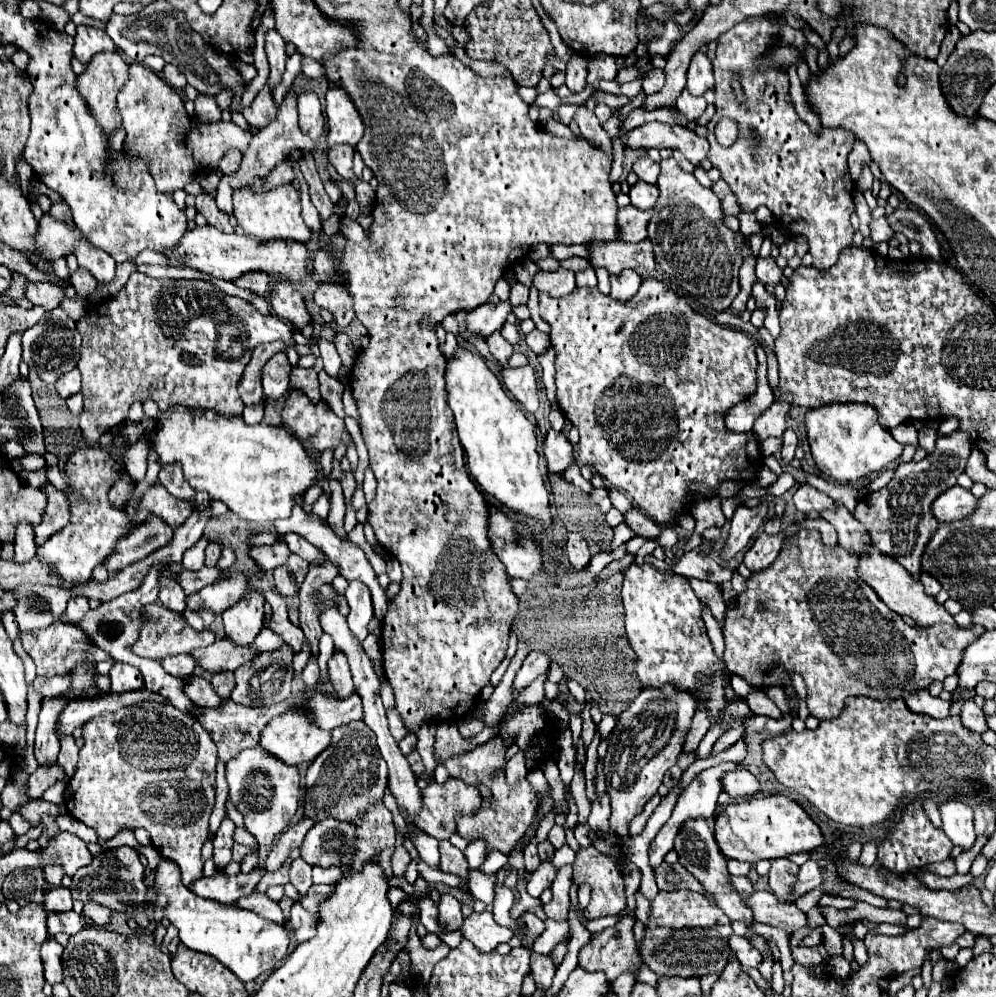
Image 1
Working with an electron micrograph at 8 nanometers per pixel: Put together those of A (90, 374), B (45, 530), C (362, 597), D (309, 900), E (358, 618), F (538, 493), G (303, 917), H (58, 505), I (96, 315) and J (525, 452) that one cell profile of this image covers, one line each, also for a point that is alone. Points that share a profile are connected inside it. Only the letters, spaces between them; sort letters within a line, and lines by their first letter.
A I
B H
C E
D
F J
G

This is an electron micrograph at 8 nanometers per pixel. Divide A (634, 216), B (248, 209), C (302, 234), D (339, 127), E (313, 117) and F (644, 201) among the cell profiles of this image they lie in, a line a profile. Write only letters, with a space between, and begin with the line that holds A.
A
B C
D
E
F

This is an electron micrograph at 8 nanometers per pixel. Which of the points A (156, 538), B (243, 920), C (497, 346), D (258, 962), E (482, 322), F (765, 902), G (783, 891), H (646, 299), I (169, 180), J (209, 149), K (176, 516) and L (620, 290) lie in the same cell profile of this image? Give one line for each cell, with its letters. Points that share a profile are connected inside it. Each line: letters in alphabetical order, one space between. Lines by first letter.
A
B D
C
E
F
G
H
I J
K
L

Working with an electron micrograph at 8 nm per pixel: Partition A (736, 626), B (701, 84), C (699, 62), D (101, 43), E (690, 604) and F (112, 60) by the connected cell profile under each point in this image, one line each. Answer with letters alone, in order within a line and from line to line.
A
B C
D
E
F

